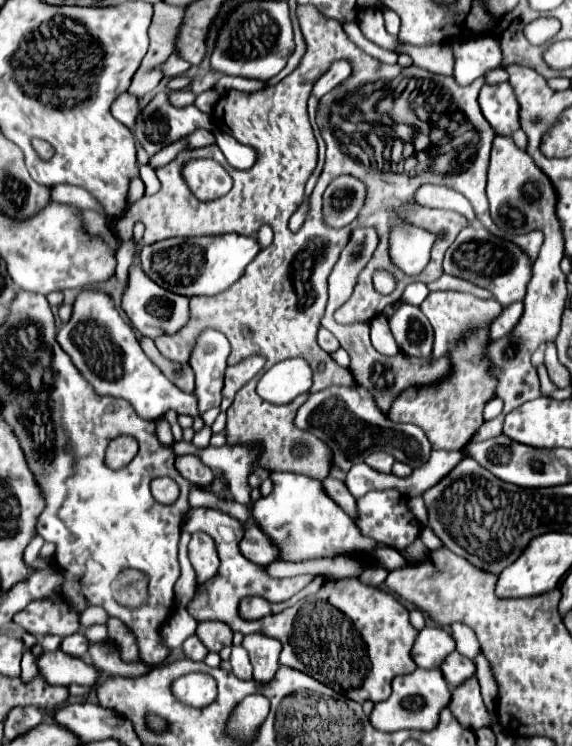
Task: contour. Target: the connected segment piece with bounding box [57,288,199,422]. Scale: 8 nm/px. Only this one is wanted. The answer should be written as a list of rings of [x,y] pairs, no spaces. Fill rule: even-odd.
[[[95,288],[79,292],[73,304],[71,320],[57,332],[57,342],[73,358],[73,364],[97,394],[125,398],[143,420],[157,422],[169,410],[175,410],[177,414],[189,414],[193,418],[199,416],[195,394],[181,392],[145,356],[133,334],[133,328],[125,324],[123,316],[117,312],[113,300],[105,292]]]

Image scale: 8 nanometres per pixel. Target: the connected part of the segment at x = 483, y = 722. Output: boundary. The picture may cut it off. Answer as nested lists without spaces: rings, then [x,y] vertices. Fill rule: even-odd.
[[[475,676],[469,678],[469,682],[465,682],[465,686],[453,690],[449,710],[463,726],[467,726],[471,730],[479,730],[483,726],[493,726],[497,722],[495,714],[489,712],[481,700],[481,692],[479,692]]]

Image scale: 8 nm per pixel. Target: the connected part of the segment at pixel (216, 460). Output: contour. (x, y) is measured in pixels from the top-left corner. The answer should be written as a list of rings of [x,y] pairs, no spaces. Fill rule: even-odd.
[[[177,442],[173,444],[173,452],[175,456],[193,452],[197,454],[207,466],[211,466],[213,470],[223,470],[229,484],[231,484],[231,496],[241,502],[241,504],[249,504],[251,496],[249,496],[249,472],[251,466],[257,458],[257,448],[249,448],[249,446],[221,446],[221,448],[205,448],[199,450],[193,444],[187,442]]]

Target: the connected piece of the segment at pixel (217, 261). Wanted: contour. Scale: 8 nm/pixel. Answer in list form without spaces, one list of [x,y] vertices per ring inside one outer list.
[[[219,234],[219,236],[193,236],[193,238],[167,238],[141,248],[141,268],[159,286],[181,296],[219,294],[235,284],[245,266],[257,256],[259,244],[253,236]]]

